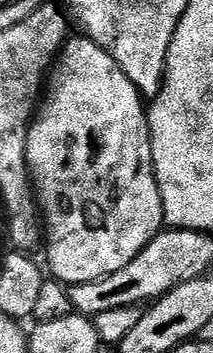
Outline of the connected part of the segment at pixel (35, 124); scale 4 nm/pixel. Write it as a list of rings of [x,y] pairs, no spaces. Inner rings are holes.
[[[86,36],[68,37],[59,51],[58,59],[49,74],[49,89],[38,107],[27,132],[27,168],[37,195],[37,205],[41,211],[42,221],[45,223],[45,246],[47,242],[47,262],[56,279],[64,284],[76,286],[82,282],[92,282],[98,278],[109,276],[113,272],[121,272],[129,260],[133,260],[144,250],[153,239],[164,229],[163,197],[157,184],[155,165],[153,164],[153,148],[151,147],[151,126],[147,122],[149,113],[145,99],[138,88],[129,80],[129,76],[92,38]]]

